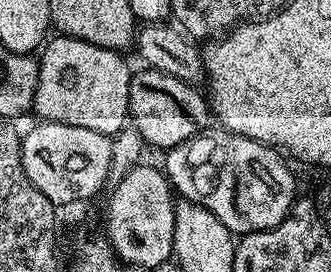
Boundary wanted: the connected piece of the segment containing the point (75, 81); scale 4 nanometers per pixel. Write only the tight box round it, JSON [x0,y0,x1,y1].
[33,33,132,137]

